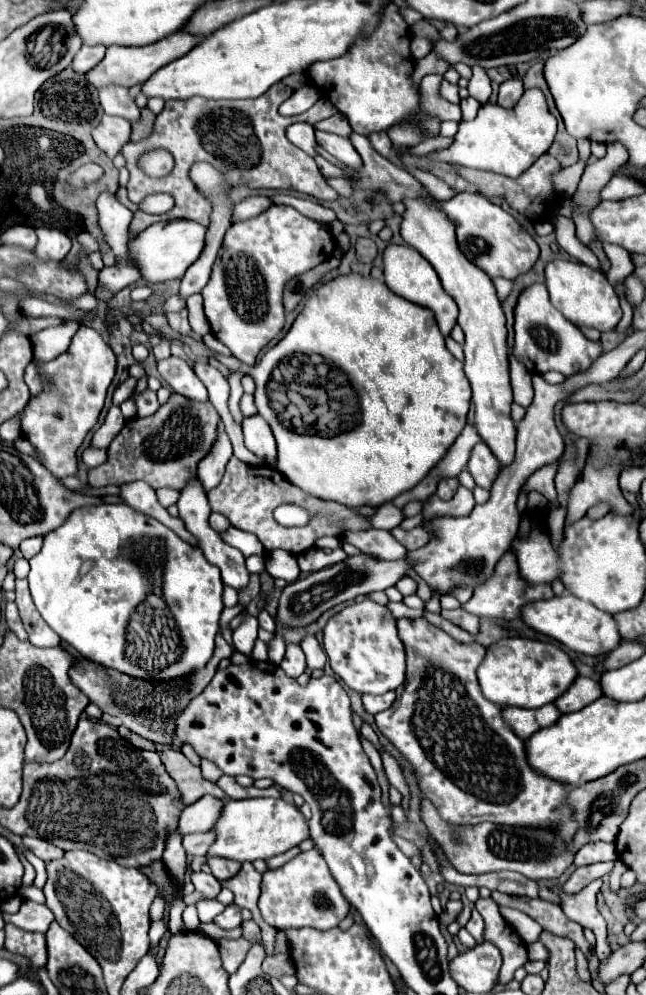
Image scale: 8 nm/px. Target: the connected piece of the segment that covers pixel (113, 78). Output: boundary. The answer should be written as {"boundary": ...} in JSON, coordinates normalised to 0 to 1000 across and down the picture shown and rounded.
{"boundary":[[[277,31],[277,33],[268,33],[268,35],[262,35],[262,37],[255,37],[255,39],[243,41],[243,43],[231,43],[231,45],[221,45],[221,47],[172,45],[172,47],[166,47],[163,59],[144,71],[138,71],[132,77],[138,77],[138,83],[144,83],[147,87],[156,87],[163,83],[187,83],[193,87],[206,87],[212,83],[224,83],[243,69],[255,67],[259,63],[289,55],[311,41],[314,41],[311,35]]]}

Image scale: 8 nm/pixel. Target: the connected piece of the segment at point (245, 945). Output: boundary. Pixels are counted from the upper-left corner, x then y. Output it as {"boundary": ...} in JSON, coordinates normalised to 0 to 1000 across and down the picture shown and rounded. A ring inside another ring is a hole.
{"boundary":[[[376,942],[373,944],[364,944],[364,946],[354,946],[354,944],[342,944],[336,946],[339,950],[339,956],[342,956],[342,964],[345,964],[345,972],[361,978],[370,970],[370,966],[379,964],[382,956],[385,956],[385,946],[379,946]]]}

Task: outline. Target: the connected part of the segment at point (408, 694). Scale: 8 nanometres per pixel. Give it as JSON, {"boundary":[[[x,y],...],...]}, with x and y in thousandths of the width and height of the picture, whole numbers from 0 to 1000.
{"boundary":[[[618,622],[615,630],[630,652],[630,682],[627,688],[615,692],[615,705],[599,715],[580,719],[580,729],[639,771],[652,797],[676,811],[683,823],[698,831],[754,825],[797,831],[859,831],[862,839],[884,845],[893,827],[884,815],[862,815],[878,807],[884,789],[831,777],[816,767],[813,745],[803,743],[779,723],[779,709],[760,707],[745,696],[735,674],[754,652],[741,646],[711,646],[658,622]]]}

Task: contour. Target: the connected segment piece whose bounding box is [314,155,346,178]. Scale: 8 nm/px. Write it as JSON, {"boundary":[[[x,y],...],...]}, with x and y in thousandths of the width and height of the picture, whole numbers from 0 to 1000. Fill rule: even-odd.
{"boundary":[[[497,156],[488,157],[486,160],[502,178],[536,179],[536,174],[528,169],[515,166]]]}

